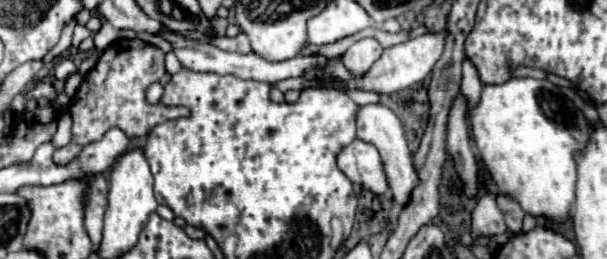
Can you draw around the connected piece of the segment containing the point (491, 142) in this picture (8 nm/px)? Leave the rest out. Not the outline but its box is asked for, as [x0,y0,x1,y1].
[469,77,587,221]

